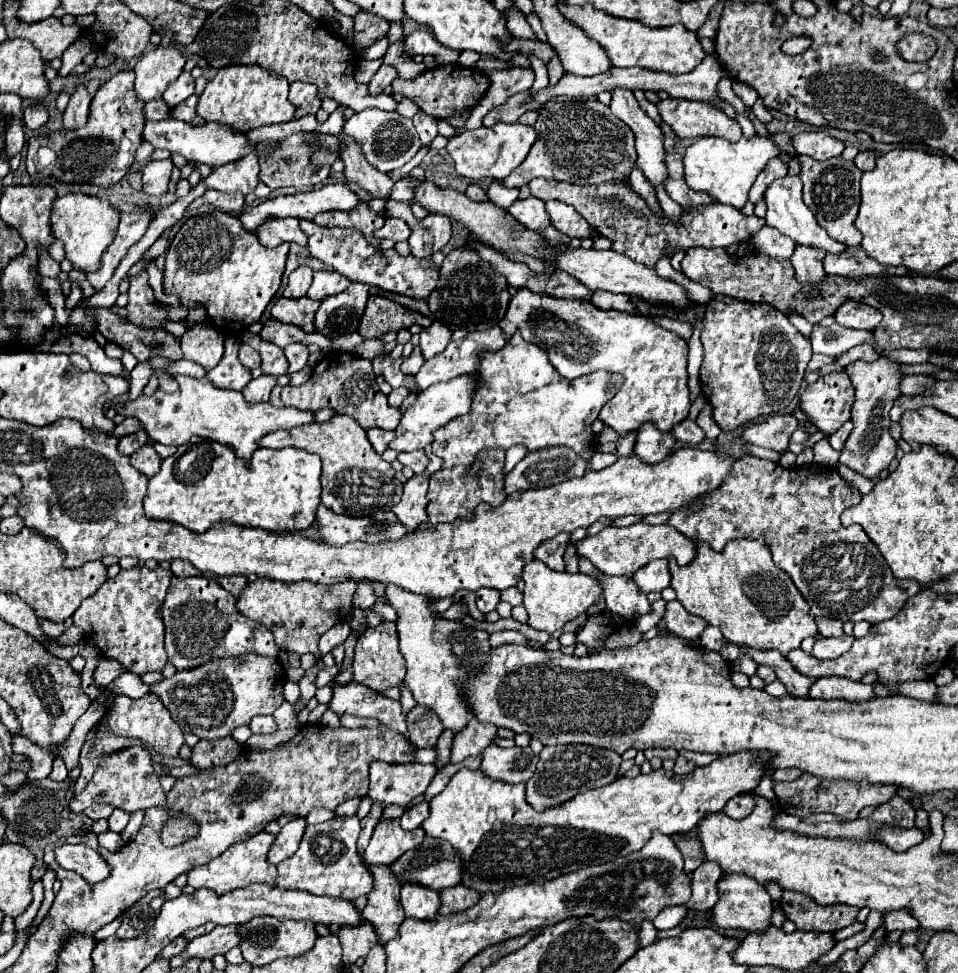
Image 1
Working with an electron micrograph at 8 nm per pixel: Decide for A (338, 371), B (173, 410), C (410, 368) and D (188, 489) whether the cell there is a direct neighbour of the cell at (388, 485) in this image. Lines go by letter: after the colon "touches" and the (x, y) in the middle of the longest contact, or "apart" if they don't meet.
A: touches (353, 420)
B: touches (287, 428)
C: apart
D: touches (306, 451)

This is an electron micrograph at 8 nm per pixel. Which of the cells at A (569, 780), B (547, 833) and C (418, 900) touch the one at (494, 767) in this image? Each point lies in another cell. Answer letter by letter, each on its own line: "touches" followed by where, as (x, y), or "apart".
A: touches (535, 768)
B: touches (500, 779)
C: apart

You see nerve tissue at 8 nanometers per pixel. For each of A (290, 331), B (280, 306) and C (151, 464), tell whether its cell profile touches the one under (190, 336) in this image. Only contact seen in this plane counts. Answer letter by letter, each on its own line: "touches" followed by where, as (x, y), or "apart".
A: apart
B: apart
C: apart

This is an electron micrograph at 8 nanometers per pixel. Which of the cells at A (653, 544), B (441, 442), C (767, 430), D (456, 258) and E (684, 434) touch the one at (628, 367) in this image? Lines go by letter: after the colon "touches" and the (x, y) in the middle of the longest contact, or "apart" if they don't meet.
A: apart
B: touches (540, 347)
C: apart
D: touches (507, 309)
E: touches (678, 424)

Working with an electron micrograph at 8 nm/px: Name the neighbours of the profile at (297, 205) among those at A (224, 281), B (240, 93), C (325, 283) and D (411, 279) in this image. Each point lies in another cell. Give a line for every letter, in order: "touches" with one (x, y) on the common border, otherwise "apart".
A: touches (241, 226)
B: apart
C: apart
D: touches (307, 219)

